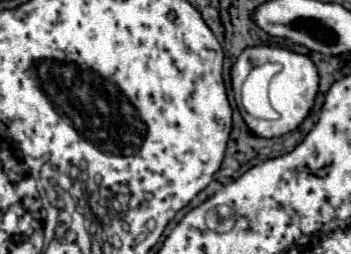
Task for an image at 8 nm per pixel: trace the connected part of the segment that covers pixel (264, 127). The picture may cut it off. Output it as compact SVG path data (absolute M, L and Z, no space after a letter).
M249 47L245 49L237 63L233 65L231 69L231 79L233 79L233 91L235 91L235 97L237 97L237 103L239 103L239 93L241 93L241 85L245 81L245 77L249 75L249 71L261 63L267 63L267 61L277 61L283 65L283 83L281 83L281 89L279 89L279 113L281 117L277 121L265 121L265 119L255 119L251 117L241 105L241 115L247 123L247 127L251 129L251 133L259 135L259 137L279 137L279 135L285 135L293 129L297 129L301 125L301 121L311 113L313 109L313 103L315 103L315 97L317 97L317 91L319 91L319 73L317 73L317 67L315 63L307 57L307 55L301 55L301 53L295 53L295 51L289 51L289 49L281 49L281 47Z

